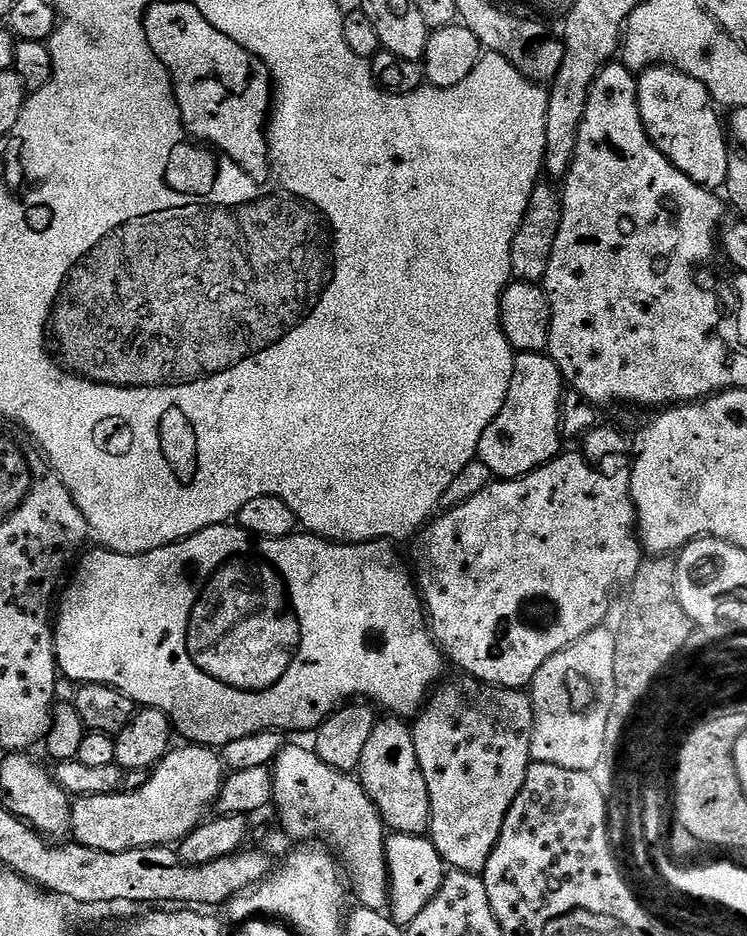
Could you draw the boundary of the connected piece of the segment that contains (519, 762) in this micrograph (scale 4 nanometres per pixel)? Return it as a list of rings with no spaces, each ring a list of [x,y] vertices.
[[[471,678],[460,679],[464,680],[441,683],[427,697],[411,729],[414,754],[418,754],[418,766],[430,794],[427,835],[449,869],[480,874],[498,842],[498,834],[502,834],[502,822],[506,822],[506,814],[514,806],[522,782],[526,782],[526,770],[534,762],[530,750],[534,710],[527,691],[494,688]]]

